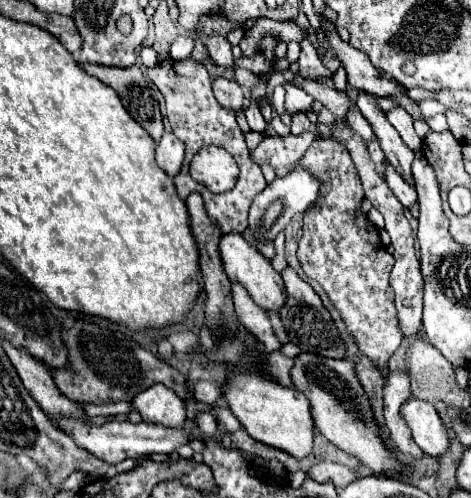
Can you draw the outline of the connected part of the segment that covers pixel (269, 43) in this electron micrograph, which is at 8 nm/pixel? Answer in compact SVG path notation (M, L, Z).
M264 36L264 38L260 40L260 50L262 50L262 54L264 54L264 58L266 58L268 62L276 62L274 48L276 48L276 40L274 40L274 38Z

